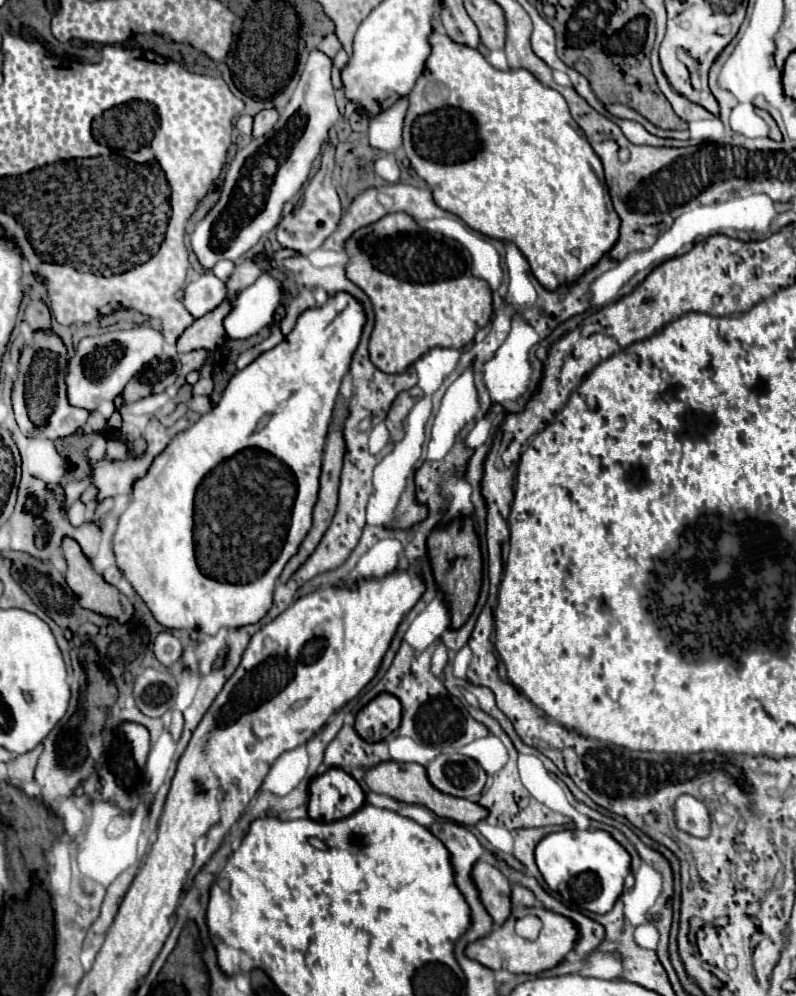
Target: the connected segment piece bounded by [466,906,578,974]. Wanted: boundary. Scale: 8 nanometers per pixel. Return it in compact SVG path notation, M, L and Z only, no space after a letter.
M542 906L532 908L532 916L538 916L542 920L540 936L534 942L530 942L530 940L526 940L514 932L514 924L518 920L518 914L514 910L514 914L500 928L492 930L486 938L480 938L474 944L468 944L468 948L466 948L468 958L484 964L486 968L492 968L492 970L506 968L506 970L516 972L516 974L542 974L542 972L558 966L558 964L562 964L566 954L572 952L576 946L576 940L578 940L576 924L570 918L556 914L552 910L546 910Z

